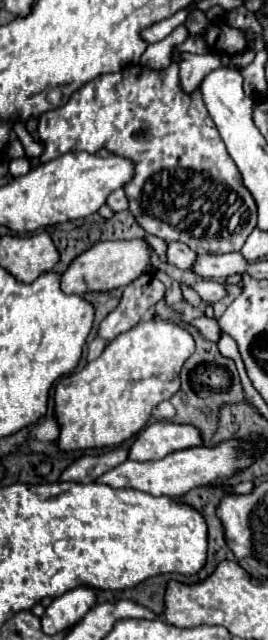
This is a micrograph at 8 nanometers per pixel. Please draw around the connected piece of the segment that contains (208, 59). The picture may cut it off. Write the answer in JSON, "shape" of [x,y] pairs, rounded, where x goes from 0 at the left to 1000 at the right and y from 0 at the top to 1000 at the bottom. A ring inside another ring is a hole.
{"shape":[[[679,84],[679,97],[672,97],[679,144],[716,147],[746,134],[754,122],[821,103],[828,103],[828,94],[813,84],[761,84],[761,88]]]}

